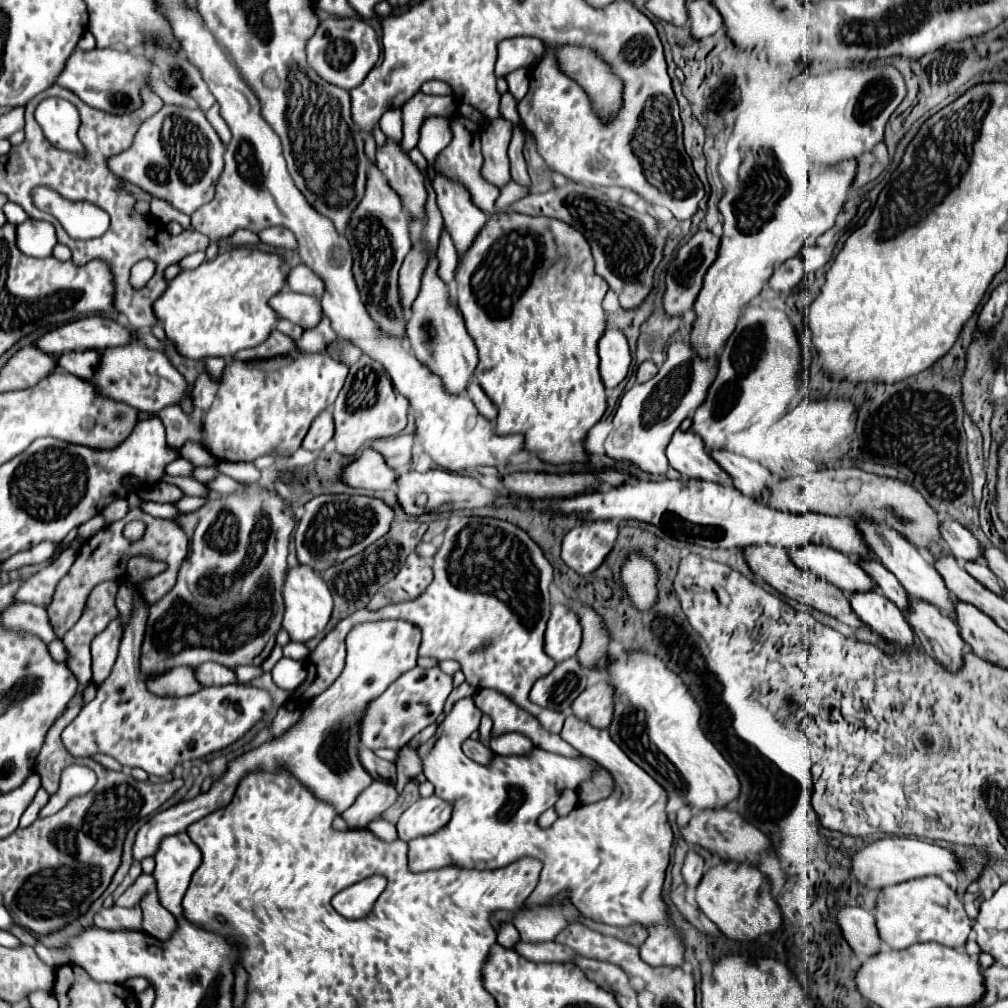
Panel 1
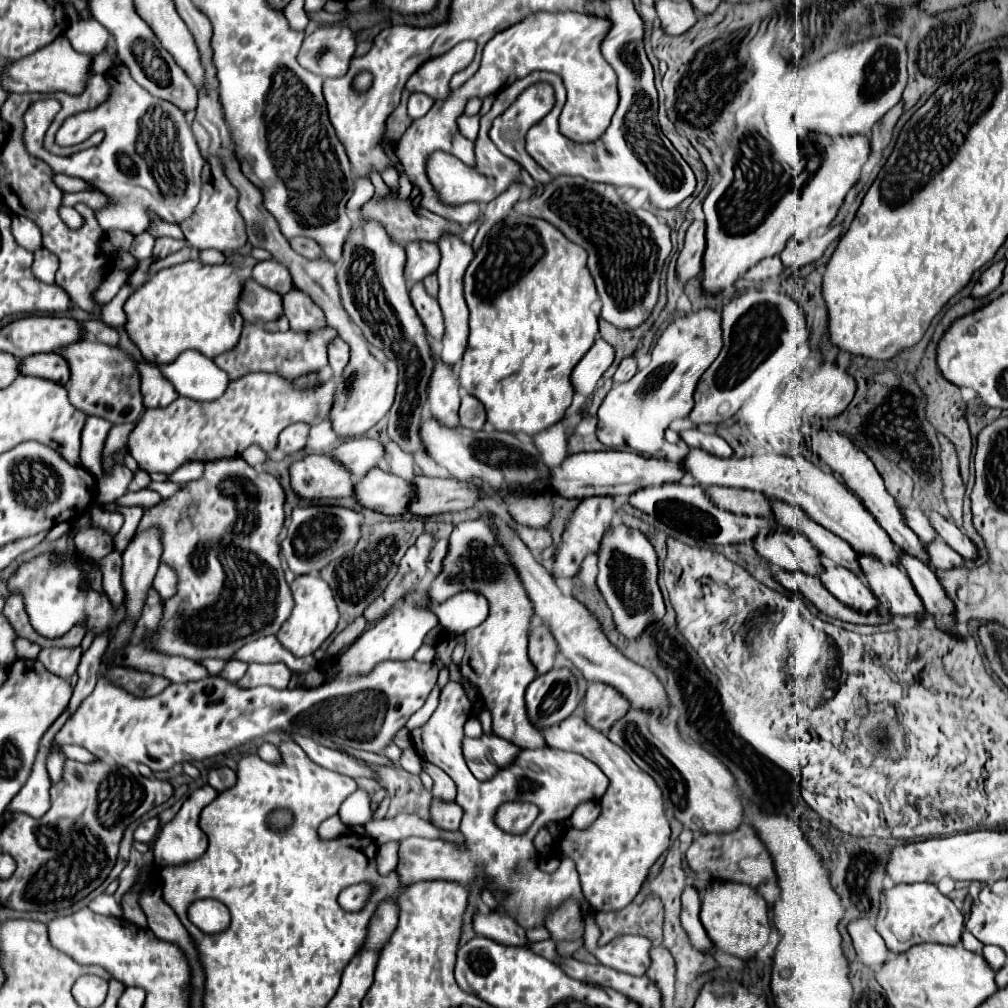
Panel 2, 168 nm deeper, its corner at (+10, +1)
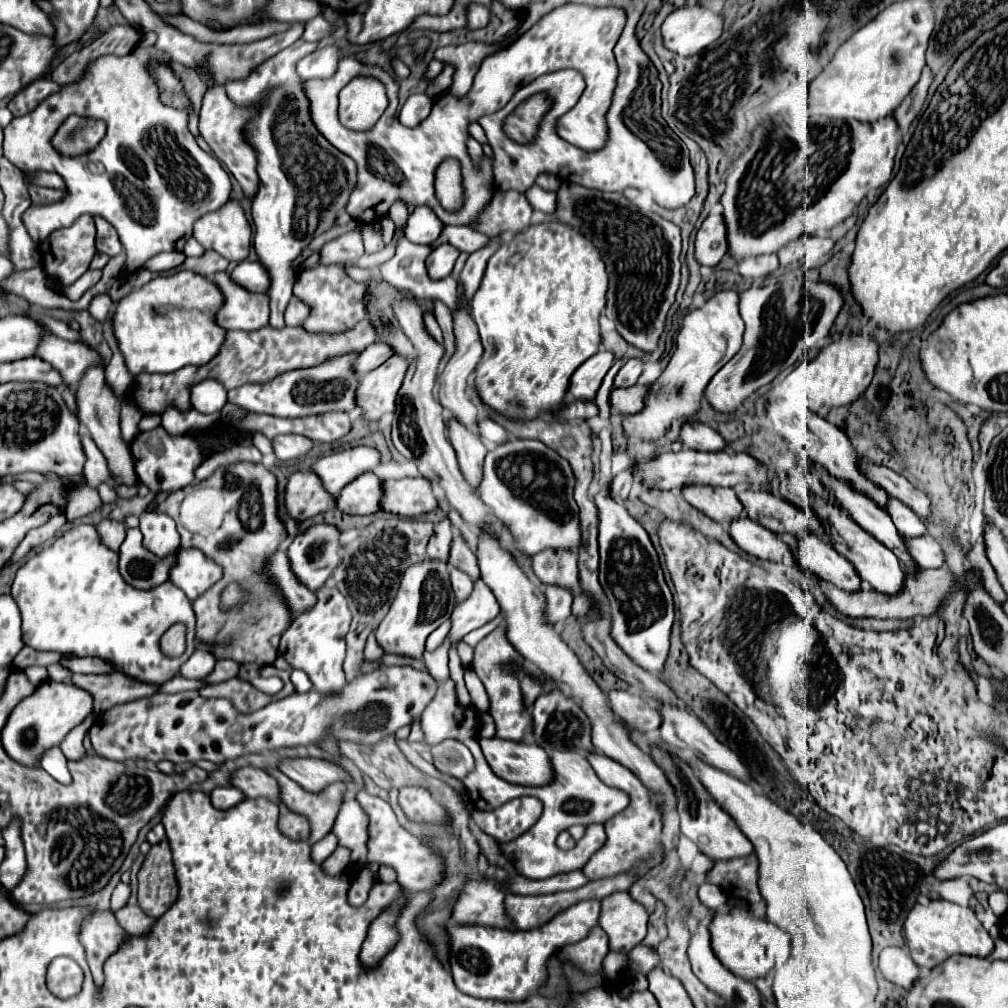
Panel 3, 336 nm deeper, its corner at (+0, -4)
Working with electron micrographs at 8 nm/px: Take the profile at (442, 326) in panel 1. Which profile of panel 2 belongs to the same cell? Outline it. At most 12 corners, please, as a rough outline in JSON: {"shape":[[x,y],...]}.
{"shape":[[438,354],[428,382],[428,408],[442,424],[458,426],[460,382]]}

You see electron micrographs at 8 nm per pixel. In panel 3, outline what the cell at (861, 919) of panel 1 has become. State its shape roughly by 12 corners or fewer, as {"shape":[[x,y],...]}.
{"shape":[[906,947],[884,949],[878,967],[888,981],[904,989],[920,969]]}

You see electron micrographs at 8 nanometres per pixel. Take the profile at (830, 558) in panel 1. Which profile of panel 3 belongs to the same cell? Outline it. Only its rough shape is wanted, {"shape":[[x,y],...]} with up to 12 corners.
{"shape":[[748,517],[730,523],[730,537],[758,559],[782,561],[788,543]]}

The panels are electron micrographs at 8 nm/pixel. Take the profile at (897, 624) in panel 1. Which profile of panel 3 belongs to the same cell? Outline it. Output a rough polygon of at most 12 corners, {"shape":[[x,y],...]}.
{"shape":[[806,531],[792,551],[808,573],[844,591],[860,577],[822,535]]}

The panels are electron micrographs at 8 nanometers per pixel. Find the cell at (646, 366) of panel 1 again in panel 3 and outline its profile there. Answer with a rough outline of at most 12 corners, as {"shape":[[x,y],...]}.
{"shape":[[628,359],[614,379],[614,387],[630,387],[642,373],[642,359]]}

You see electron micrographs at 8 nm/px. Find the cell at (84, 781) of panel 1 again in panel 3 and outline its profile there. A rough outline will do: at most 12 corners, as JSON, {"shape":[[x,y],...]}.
{"shape":[[60,747],[42,753],[38,761],[56,781],[72,783]]}

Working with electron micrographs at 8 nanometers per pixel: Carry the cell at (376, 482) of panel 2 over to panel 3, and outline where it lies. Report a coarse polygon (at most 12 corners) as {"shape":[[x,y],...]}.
{"shape":[[364,473],[336,495],[348,515],[380,511],[382,481]]}

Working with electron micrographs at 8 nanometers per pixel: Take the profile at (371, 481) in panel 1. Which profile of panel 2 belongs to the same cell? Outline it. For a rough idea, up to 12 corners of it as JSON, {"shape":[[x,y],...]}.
{"shape":[[332,456],[290,468],[298,496],[346,498],[356,480]]}

